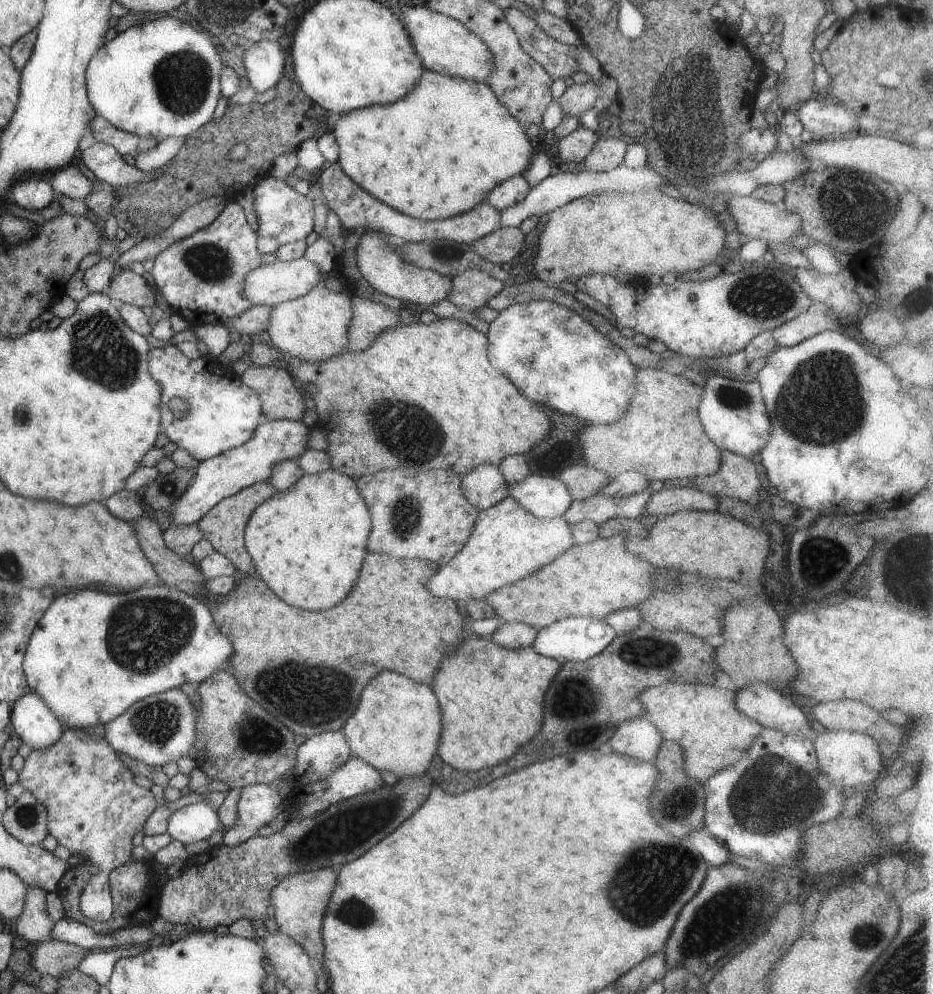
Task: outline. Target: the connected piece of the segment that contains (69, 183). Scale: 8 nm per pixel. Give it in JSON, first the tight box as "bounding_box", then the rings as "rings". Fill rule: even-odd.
{"bounding_box":[45,161,92,201],"rings":[[[76,161],[45,175],[52,189],[76,201],[83,201],[92,190],[89,181],[76,166]]]}

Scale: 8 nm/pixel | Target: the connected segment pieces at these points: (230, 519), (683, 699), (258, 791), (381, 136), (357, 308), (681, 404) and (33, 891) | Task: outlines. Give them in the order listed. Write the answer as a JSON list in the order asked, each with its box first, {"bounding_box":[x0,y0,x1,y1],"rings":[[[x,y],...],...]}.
[{"bounding_box":[196,481,275,576],"rings":[[[257,481],[234,495],[221,499],[196,522],[198,529],[203,533],[202,538],[211,544],[215,552],[226,556],[233,563],[238,576],[255,575],[252,558],[244,546],[244,528],[253,510],[264,500],[273,496],[275,491],[269,481]]]},{"bounding_box":[638,681,764,785],"rings":[[[675,681],[662,682],[639,693],[638,701],[644,706],[644,718],[656,726],[663,740],[679,744],[684,756],[682,767],[685,774],[702,785],[710,776],[738,761],[750,747],[751,741],[764,729],[735,708],[734,694],[733,690],[715,685]]]},{"bounding_box":[222,784,283,847],"rings":[[[264,784],[244,786],[236,803],[237,821],[225,829],[222,844],[228,847],[238,845],[255,835],[260,826],[267,825],[283,809],[283,793]]]},{"bounding_box":[331,69,536,221],"rings":[[[427,69],[423,70],[417,84],[415,84],[408,93],[405,93],[401,100],[397,100],[397,102],[393,102],[393,104],[387,104],[387,106],[373,105],[361,107],[360,109],[353,109],[345,114],[338,115],[338,119],[333,124],[331,133],[333,133],[338,146],[337,162],[343,169],[343,172],[357,184],[357,186],[360,186],[373,198],[393,208],[393,210],[424,221],[441,220],[466,213],[476,204],[484,201],[486,194],[497,187],[500,182],[512,176],[521,175],[524,168],[527,168],[530,158],[536,149],[535,143],[529,140],[528,136],[524,133],[522,124],[519,124],[519,122],[511,116],[511,113],[500,104],[498,98],[493,94],[493,91],[487,84],[459,77],[440,75]]]},{"bounding_box":[347,296,403,352],"rings":[[[351,296],[350,309],[351,318],[347,329],[347,352],[362,351],[383,330],[403,325],[398,310],[391,310],[383,303]]]},{"bounding_box":[579,369,720,481],"rings":[[[635,369],[635,392],[625,416],[611,426],[587,426],[579,432],[582,456],[585,465],[605,473],[610,479],[627,471],[642,474],[650,480],[668,481],[674,478],[689,478],[696,476],[708,477],[718,471],[720,465],[720,450],[705,434],[698,419],[698,404],[701,400],[702,388],[687,381],[679,375],[665,371]]]},{"bounding_box":[14,887,53,944],"rings":[[[31,887],[26,892],[22,914],[14,920],[16,937],[36,944],[47,939],[53,923],[45,911],[45,892],[42,888]]]}]

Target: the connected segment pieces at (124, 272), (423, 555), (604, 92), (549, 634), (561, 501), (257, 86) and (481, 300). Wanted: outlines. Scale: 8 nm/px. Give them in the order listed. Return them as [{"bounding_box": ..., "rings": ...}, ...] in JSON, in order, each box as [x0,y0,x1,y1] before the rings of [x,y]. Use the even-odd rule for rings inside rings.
[{"bounding_box":[104,269,155,310],"rings":[[[130,269],[115,270],[104,293],[118,304],[127,303],[142,310],[155,306],[153,292],[143,275],[135,274]]]},{"bounding_box":[356,469,478,566],"rings":[[[383,469],[368,475],[361,475],[356,485],[364,498],[370,514],[371,530],[366,540],[366,550],[381,553],[392,559],[425,559],[438,566],[447,564],[459,552],[471,534],[478,508],[475,508],[460,489],[460,475],[447,470],[409,472],[409,470]]]},{"bounding_box":[556,76,618,119],"rings":[[[604,76],[599,82],[568,86],[556,101],[561,112],[578,119],[594,105],[597,97],[606,96],[610,101],[617,100],[618,84],[609,76]]]},{"bounding_box":[530,617,616,661],"rings":[[[565,617],[539,629],[530,647],[537,654],[544,657],[551,657],[552,659],[565,658],[566,661],[582,661],[603,650],[616,637],[615,632],[616,630],[612,625],[608,625],[601,619],[593,617]]]},{"bounding_box":[508,473,572,519],"rings":[[[530,473],[521,482],[508,486],[508,496],[513,497],[527,512],[533,516],[552,519],[560,517],[572,501],[567,487],[554,477]]]},{"bounding_box":[245,39,283,93],"rings":[[[259,39],[245,49],[246,78],[257,93],[274,87],[283,72],[283,50],[278,41]]]},{"bounding_box":[445,268,504,312],"rings":[[[477,268],[459,273],[451,281],[452,288],[445,299],[453,306],[470,309],[472,312],[485,306],[487,300],[504,287],[501,281]]]}]

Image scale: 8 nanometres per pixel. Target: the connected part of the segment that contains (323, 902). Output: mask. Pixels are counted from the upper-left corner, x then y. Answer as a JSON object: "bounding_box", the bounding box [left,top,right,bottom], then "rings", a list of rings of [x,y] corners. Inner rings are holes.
{"bounding_box":[270,867,336,964],"rings":[[[336,867],[295,873],[282,878],[270,890],[270,903],[274,910],[273,919],[278,926],[278,932],[294,940],[310,959],[313,958],[321,964],[324,962],[324,946],[320,935],[321,921],[336,878]]]}

